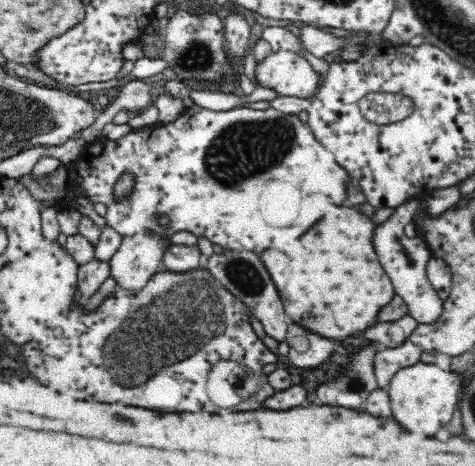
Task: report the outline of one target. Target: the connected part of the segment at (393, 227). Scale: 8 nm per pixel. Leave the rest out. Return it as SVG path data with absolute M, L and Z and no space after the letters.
M411 199L405 205L395 208L389 219L373 228L371 243L375 250L379 250L379 262L385 268L395 294L405 301L408 315L412 316L417 323L433 324L442 315L444 300L427 278L425 267L432 254L426 240L416 232L409 232L420 204L421 202L416 199Z

